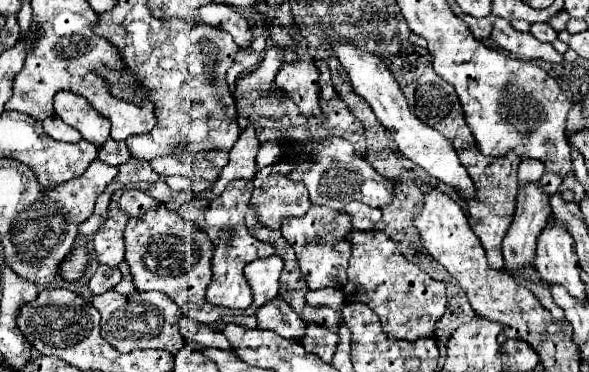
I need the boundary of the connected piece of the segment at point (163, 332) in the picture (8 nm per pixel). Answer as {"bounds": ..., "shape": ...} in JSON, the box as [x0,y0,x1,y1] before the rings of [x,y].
{"bounds":[91,291,185,355],"shape":[[[107,291],[91,299],[93,307],[101,313],[101,335],[121,353],[131,353],[135,349],[161,349],[177,355],[185,345],[185,339],[179,331],[179,307],[159,291],[135,293],[131,297],[119,295],[117,291]]]}

